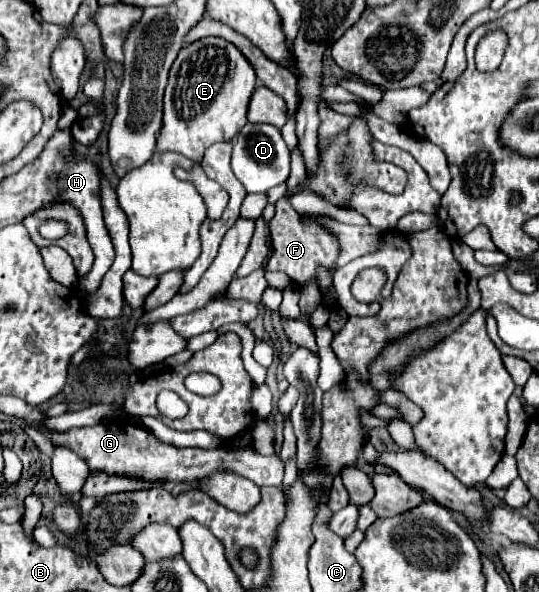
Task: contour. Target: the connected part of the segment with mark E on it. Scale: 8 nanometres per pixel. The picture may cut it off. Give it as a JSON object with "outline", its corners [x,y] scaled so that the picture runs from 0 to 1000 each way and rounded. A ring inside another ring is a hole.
{"outline":[[[382,63],[364,73],[341,76],[315,117],[308,157],[304,157],[304,208],[293,228],[289,255],[327,255],[360,272],[356,289],[323,285],[323,296],[341,306],[356,306],[382,340],[386,367],[404,370],[423,343],[423,326],[393,309],[378,289],[371,289],[371,269],[386,242],[434,235],[456,211],[456,191],[464,164],[475,150],[475,123],[453,93],[423,69],[404,63]]]}

